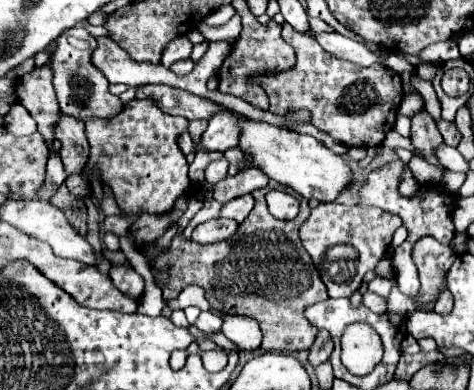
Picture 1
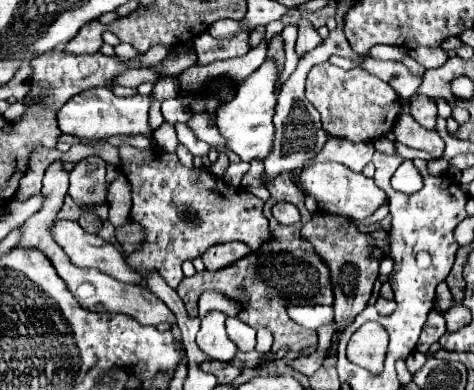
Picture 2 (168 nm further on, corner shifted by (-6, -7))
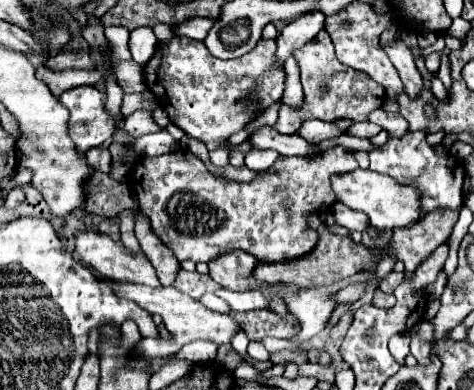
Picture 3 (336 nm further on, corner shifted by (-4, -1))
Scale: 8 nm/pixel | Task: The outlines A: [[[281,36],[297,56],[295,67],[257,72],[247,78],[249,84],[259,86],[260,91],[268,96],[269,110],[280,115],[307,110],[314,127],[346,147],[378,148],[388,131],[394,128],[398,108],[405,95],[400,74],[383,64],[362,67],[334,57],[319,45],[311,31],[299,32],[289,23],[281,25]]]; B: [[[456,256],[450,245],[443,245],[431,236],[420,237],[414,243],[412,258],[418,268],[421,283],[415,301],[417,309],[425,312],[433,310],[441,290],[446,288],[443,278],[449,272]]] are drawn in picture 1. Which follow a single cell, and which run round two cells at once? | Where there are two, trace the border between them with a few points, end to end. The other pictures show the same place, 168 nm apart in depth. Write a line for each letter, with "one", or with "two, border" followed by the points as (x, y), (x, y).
A: one
B: one

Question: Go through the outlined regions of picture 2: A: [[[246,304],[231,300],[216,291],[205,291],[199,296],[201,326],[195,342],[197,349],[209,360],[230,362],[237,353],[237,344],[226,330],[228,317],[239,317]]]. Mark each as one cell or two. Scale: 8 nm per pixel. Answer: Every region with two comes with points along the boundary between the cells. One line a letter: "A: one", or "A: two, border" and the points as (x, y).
A: two, border (229, 316), (219, 310), (210, 310), (201, 319)

